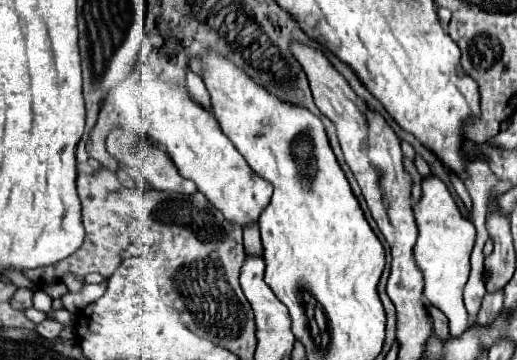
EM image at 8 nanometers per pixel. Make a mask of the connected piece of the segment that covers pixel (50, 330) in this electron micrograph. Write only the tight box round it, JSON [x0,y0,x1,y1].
[36,320,64,340]

